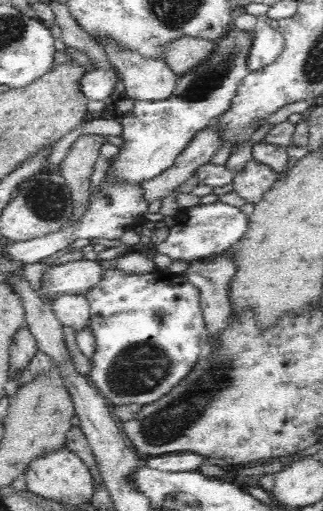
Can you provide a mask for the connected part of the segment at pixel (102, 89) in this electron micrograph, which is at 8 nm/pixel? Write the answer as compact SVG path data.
M114 67L89 71L82 80L83 94L93 101L109 101L120 88L120 73Z

